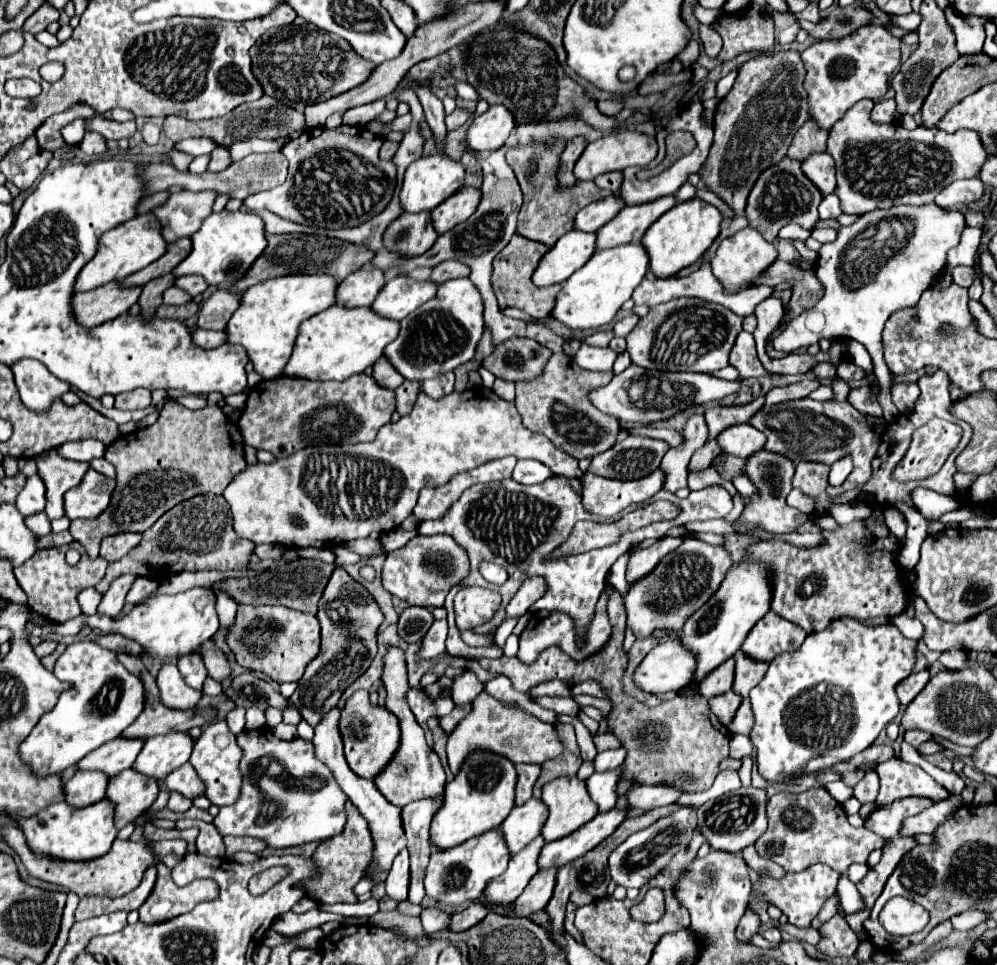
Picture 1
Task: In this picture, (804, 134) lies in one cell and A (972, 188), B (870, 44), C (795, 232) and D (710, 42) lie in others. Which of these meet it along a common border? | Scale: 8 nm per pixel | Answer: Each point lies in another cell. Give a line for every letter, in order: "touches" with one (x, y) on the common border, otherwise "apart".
A: apart
B: touches (818, 124)
C: apart
D: apart

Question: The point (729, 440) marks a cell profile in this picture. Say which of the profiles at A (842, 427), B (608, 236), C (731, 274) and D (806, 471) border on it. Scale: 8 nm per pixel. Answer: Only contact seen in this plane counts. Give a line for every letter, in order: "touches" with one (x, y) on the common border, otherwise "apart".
A: touches (760, 431)
B: apart
C: apart
D: apart

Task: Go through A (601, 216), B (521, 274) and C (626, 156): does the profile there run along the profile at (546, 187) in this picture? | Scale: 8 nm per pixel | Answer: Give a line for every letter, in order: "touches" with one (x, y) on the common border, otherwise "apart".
A: touches (584, 208)
B: touches (532, 240)
C: touches (586, 180)

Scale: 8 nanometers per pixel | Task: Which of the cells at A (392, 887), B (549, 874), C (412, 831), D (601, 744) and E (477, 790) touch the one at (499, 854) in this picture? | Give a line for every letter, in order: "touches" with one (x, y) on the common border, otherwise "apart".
A: apart
B: apart
C: touches (425, 872)
D: apart
E: touches (465, 841)

